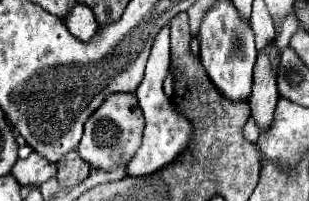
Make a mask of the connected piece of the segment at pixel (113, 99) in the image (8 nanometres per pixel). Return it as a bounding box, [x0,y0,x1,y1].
[77,93,145,171]

